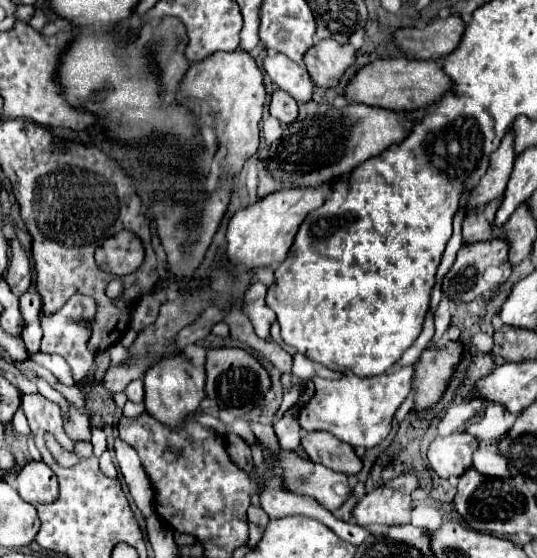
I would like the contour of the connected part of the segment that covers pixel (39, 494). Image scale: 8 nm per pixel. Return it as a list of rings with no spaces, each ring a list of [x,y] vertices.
[[[29,461],[17,475],[17,491],[31,505],[53,503],[59,495],[57,477],[43,461]]]

